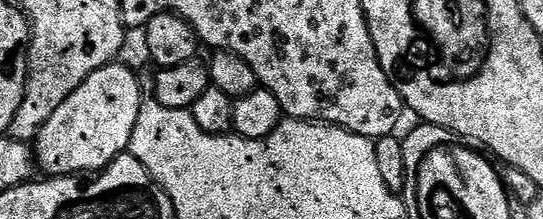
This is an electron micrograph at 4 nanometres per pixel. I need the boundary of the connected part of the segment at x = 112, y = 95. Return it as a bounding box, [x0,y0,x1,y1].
[33,63,145,177]

